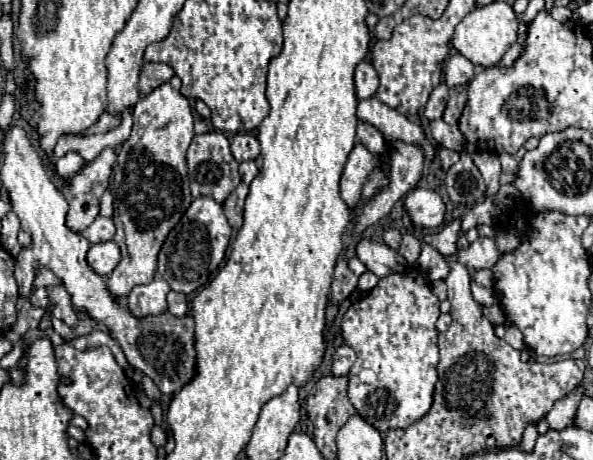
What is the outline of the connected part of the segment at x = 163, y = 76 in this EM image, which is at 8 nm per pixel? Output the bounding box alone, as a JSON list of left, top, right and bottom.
[139,64,173,94]

